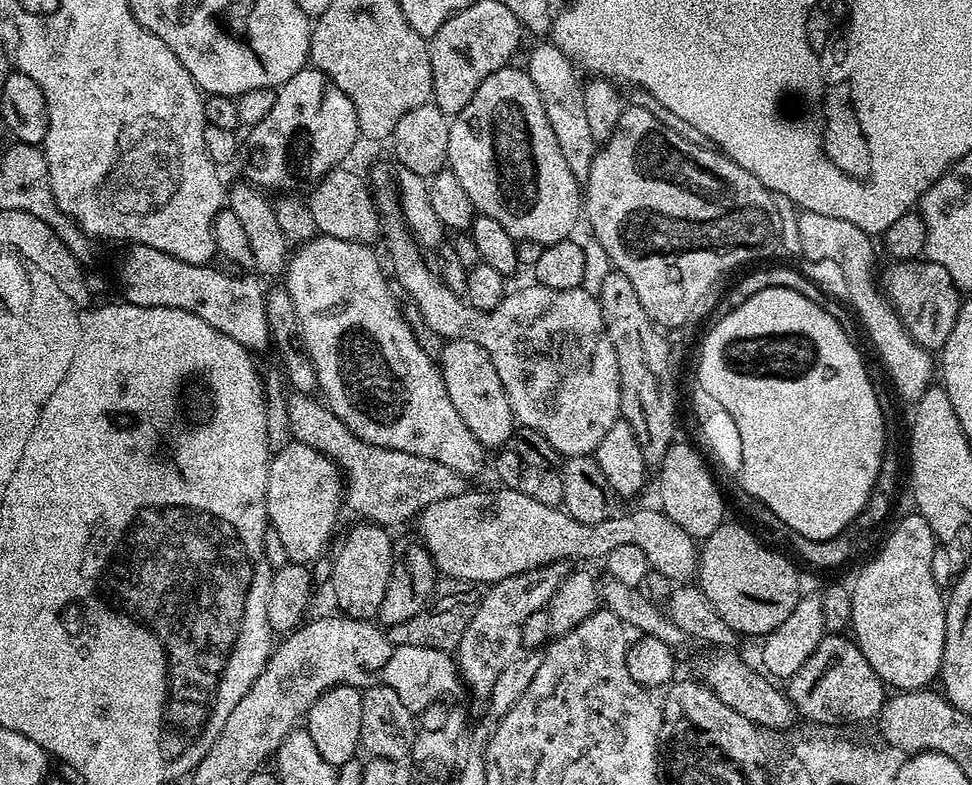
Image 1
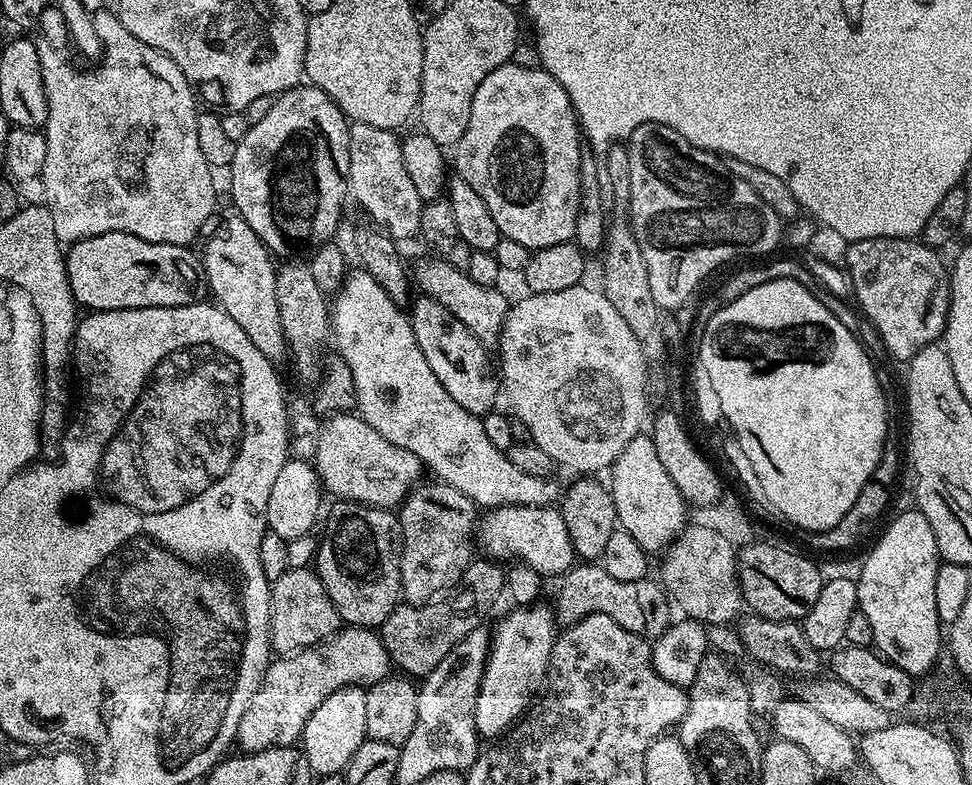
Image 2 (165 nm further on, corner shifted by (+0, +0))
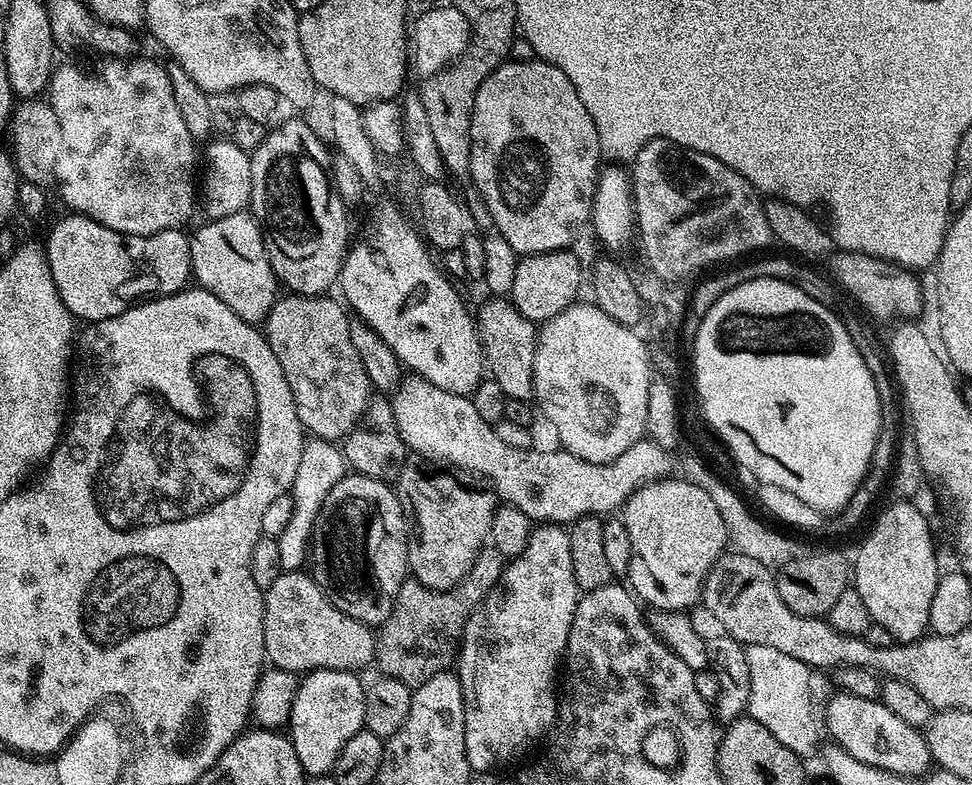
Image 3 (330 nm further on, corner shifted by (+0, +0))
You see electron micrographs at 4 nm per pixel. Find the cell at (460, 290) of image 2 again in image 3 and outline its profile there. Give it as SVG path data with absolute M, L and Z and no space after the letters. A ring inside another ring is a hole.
M488 298L480 308L480 316L478 312L475 317L475 322L480 329L480 344L484 347L486 368L491 379L496 380L498 386L502 386L508 398L531 401L537 325L525 318L508 298Z

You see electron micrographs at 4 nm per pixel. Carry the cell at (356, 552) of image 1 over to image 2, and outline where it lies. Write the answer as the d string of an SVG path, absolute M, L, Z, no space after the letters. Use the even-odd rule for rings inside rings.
M354 501L333 504L324 524L324 537L318 540L314 571L345 625L379 630L402 600L399 515L387 508Z

